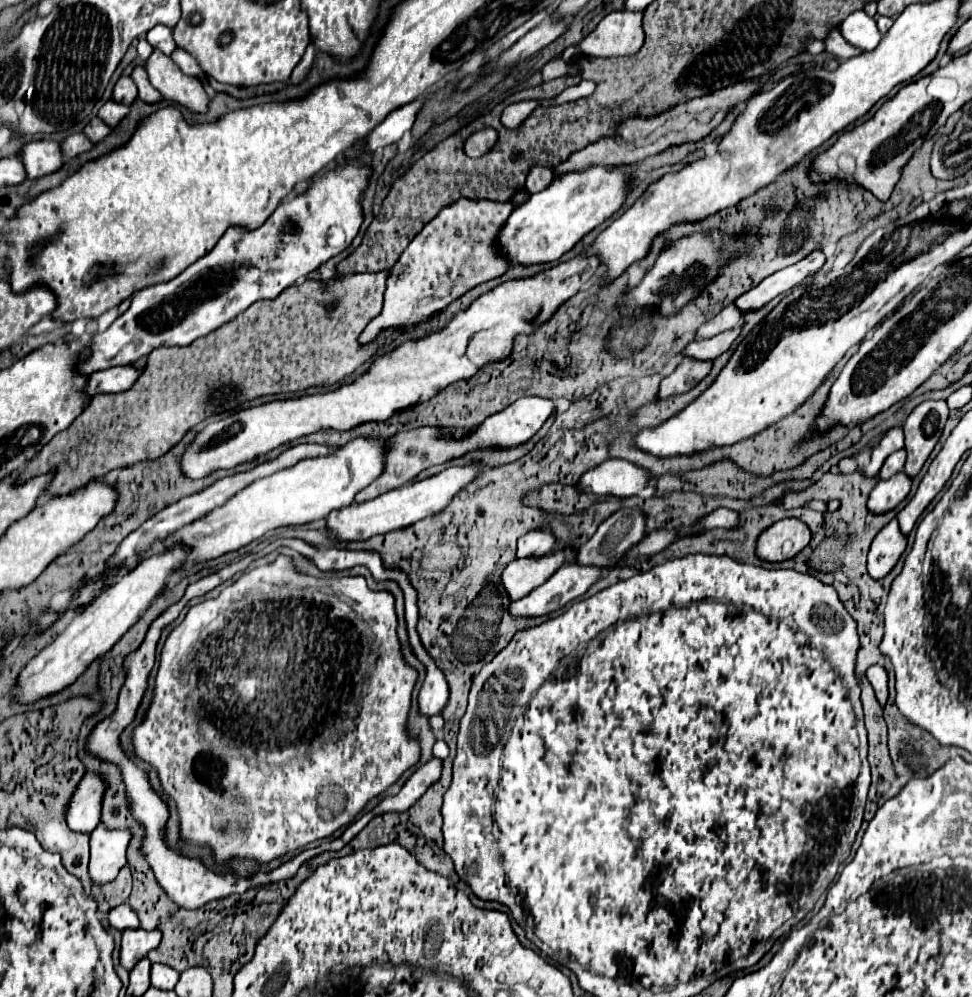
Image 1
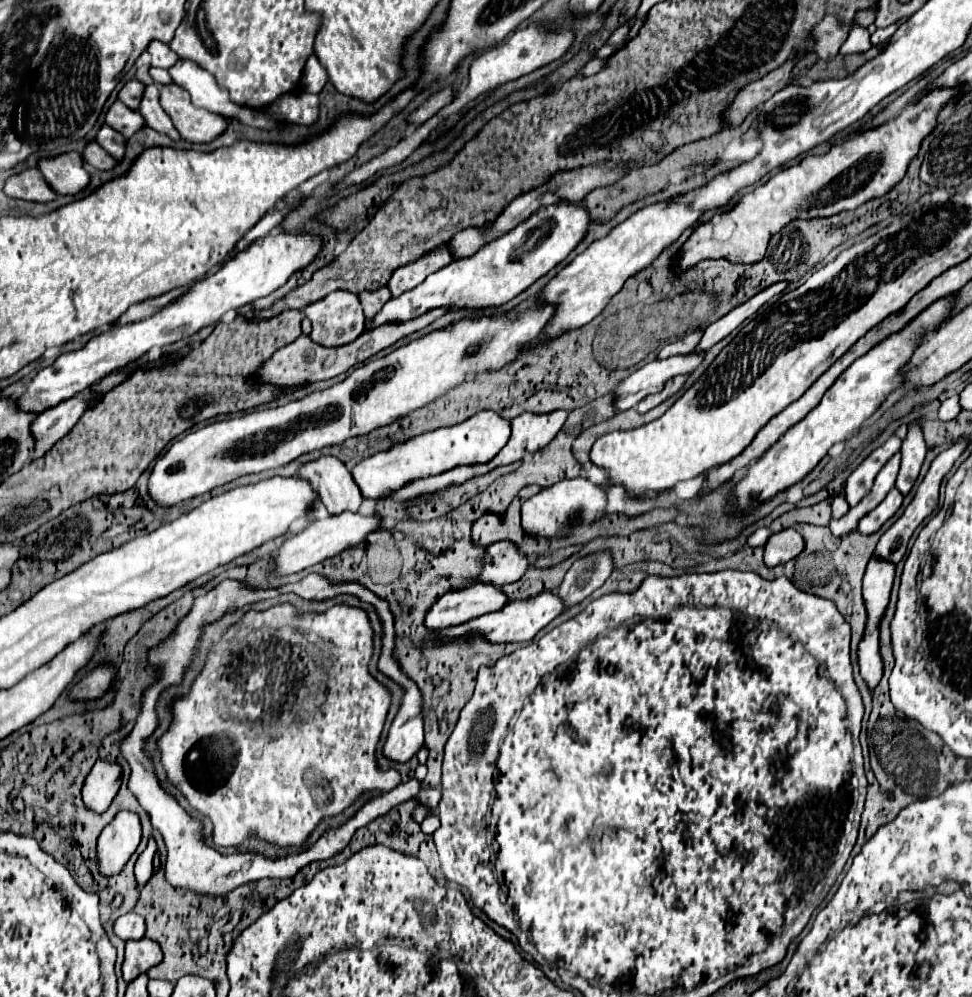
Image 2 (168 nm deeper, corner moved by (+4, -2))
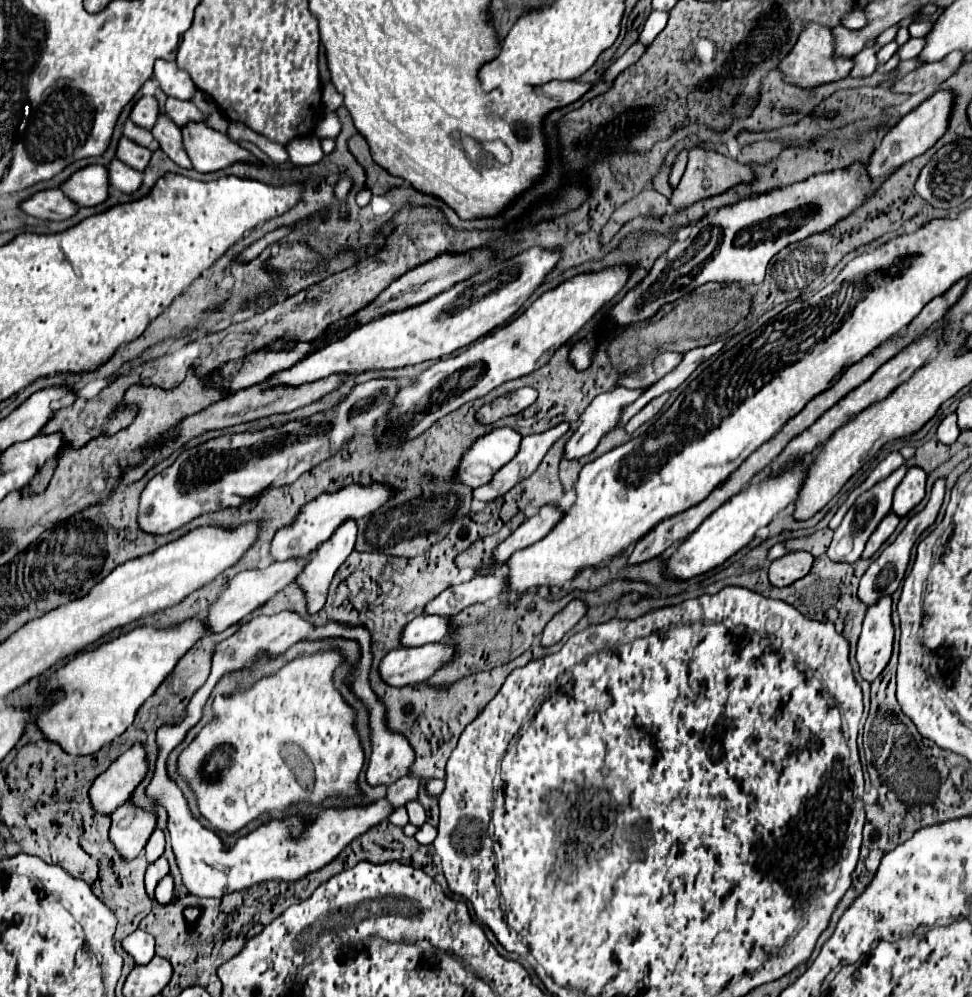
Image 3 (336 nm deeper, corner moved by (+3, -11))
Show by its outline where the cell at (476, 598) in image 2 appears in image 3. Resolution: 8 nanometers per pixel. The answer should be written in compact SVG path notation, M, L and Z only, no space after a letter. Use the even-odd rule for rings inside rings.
M418 616L406 624L400 636L400 646L424 646L442 642L450 634L448 618L444 616Z

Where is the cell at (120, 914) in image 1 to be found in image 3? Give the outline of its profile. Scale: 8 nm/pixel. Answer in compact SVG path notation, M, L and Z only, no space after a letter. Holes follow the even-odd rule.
M142 930L132 932L122 940L122 948L134 956L136 964L148 964L154 958L154 938Z

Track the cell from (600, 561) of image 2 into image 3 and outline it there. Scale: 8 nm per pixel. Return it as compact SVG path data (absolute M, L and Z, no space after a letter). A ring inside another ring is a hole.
M572 600L562 612L558 612L542 632L542 646L552 646L562 640L562 636L576 626L576 622L586 614L582 600Z

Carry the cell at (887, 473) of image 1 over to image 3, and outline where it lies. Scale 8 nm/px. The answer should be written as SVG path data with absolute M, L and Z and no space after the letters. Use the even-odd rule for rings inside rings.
M900 466L896 472L892 472L888 478L880 480L878 484L874 484L870 490L866 490L864 494L860 494L854 502L854 506L848 510L848 514L844 516L842 524L834 530L834 538L832 538L832 544L828 548L828 558L832 562L846 562L846 564L852 564L860 558L864 546L866 546L866 540L872 536L872 532L878 528L878 524L882 522L882 518L890 512L890 506L892 506L892 494L896 490L896 486L902 482L904 474L906 474L908 466Z

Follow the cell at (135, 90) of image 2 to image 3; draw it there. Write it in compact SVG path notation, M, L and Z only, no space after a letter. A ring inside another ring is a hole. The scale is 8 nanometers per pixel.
M142 96L136 102L136 106L132 108L132 114L130 114L132 122L146 128L146 130L154 128L158 116L160 116L160 108L158 108L158 102L156 102L154 96Z

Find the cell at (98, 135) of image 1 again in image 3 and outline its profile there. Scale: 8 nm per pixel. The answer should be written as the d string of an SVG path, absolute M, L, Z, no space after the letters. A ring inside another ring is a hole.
M122 138L118 142L118 152L116 152L116 158L122 160L124 164L132 166L134 170L144 170L150 162L150 156L152 156L152 150L128 140L128 138Z

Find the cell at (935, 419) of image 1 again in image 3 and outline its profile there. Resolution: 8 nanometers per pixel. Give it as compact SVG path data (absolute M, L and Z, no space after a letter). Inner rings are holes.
M908 468L906 478L900 482L900 486L894 492L894 504L892 512L898 518L904 518L916 504L922 502L926 494L926 474L922 468Z

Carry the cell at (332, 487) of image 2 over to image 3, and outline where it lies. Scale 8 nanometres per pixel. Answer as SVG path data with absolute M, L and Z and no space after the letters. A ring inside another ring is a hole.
M348 520L342 528L334 532L334 536L324 542L314 556L310 556L304 570L296 576L296 586L302 588L308 614L316 614L326 604L330 580L334 578L334 572L344 564L344 560L354 550L356 542L356 522Z

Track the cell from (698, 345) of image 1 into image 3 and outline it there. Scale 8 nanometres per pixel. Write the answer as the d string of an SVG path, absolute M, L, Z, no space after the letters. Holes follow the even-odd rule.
M614 388L594 398L594 402L582 412L578 426L574 428L572 436L564 444L564 458L578 460L590 454L600 438L614 428L620 418L622 406L634 402L644 390L628 390L628 388Z

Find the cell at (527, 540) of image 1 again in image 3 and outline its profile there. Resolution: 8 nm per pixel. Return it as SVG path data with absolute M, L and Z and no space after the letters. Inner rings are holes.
M474 576L468 582L448 586L444 592L440 592L434 600L430 600L424 606L424 614L452 616L472 604L486 602L488 598L502 598L504 592L506 592L504 576Z

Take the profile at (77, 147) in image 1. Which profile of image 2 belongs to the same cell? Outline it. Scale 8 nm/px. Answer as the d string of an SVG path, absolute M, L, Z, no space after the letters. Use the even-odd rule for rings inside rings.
M89 141L87 145L85 145L85 149L83 149L83 161L85 163L89 163L89 165L93 165L93 167L97 167L97 169L111 169L117 161L109 155L109 153L105 153L95 141Z

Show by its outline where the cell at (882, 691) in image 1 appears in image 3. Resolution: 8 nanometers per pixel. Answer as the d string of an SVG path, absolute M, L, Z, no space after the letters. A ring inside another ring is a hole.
M884 596L878 600L878 604L868 608L864 618L856 660L860 664L860 676L866 682L874 682L892 656L894 628L890 620L890 606L890 596Z

